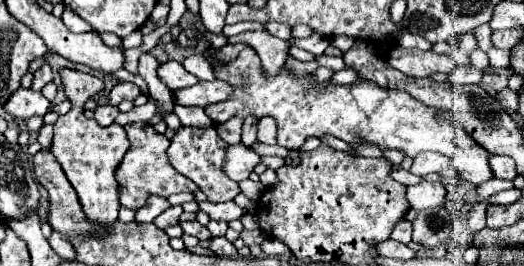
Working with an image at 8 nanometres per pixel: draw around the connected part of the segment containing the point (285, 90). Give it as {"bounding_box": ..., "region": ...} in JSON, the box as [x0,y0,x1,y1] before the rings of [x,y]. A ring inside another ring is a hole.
{"bounding_box":[204,47,494,185],"region":[[[248,47],[238,55],[236,61],[228,65],[212,61],[212,65],[218,79],[236,85],[232,99],[204,107],[206,115],[218,125],[226,123],[232,115],[272,115],[278,123],[278,145],[288,149],[300,149],[304,139],[310,135],[322,137],[330,133],[344,139],[346,143],[376,143],[380,149],[400,149],[410,157],[416,157],[420,151],[440,151],[456,159],[450,159],[450,167],[437,173],[441,176],[441,182],[442,175],[458,175],[472,185],[482,185],[494,179],[492,169],[488,167],[488,151],[476,145],[476,141],[468,137],[458,123],[438,121],[430,107],[424,107],[424,103],[412,99],[404,91],[384,89],[368,81],[356,81],[346,87],[332,87],[330,83],[314,87],[310,75],[294,79],[286,73],[286,69],[280,69],[276,77],[264,77],[260,69],[260,57]]]}

